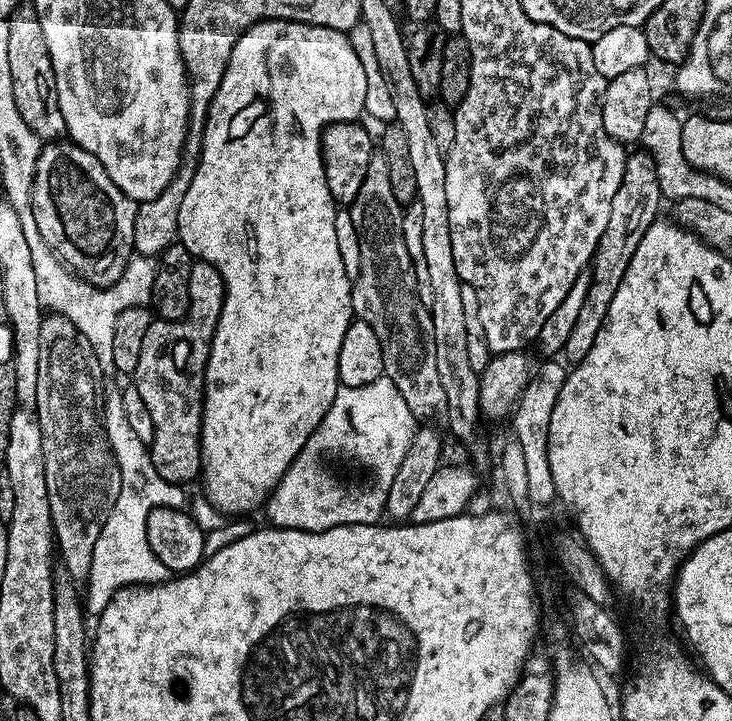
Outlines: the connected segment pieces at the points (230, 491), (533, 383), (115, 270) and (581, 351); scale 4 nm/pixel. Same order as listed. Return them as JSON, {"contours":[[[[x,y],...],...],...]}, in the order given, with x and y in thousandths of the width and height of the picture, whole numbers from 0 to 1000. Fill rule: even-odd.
{"contours":[[[[354,28],[351,33],[337,39],[317,65],[309,103],[303,103],[303,119],[298,119],[298,130],[292,130],[290,146],[284,148],[284,162],[276,175],[279,190],[273,194],[273,222],[266,223],[268,240],[254,264],[254,275],[249,275],[249,291],[243,291],[240,326],[245,337],[254,341],[262,356],[287,363],[287,369],[292,369],[298,380],[303,380],[306,393],[303,436],[298,441],[290,484],[279,515],[279,578],[273,619],[277,687],[283,688],[298,709],[313,717],[344,710],[354,699],[357,703],[365,695],[402,641],[402,635],[407,635],[413,619],[418,619],[434,596],[443,576],[456,558],[460,541],[467,537],[462,519],[462,491],[467,485],[467,469],[473,469],[473,458],[484,442],[481,388],[473,380],[473,369],[467,369],[462,325],[456,325],[462,284],[454,276],[451,258],[445,258],[437,189],[449,172],[474,166],[490,168],[497,161],[499,136],[500,97],[492,94],[489,75],[481,72],[480,61],[473,58],[469,49],[449,39],[428,39],[425,33],[414,33],[406,28]]],[[[749,497],[742,502],[745,505],[739,510],[736,506],[735,515],[716,538],[716,545],[710,549],[702,567],[702,578],[705,577],[702,605],[704,609],[710,610],[713,623],[717,624],[719,650],[723,659],[723,688],[727,698],[749,702],[753,693],[761,692],[757,663],[751,657],[751,635],[749,634],[751,574],[757,574],[757,558],[762,558],[762,546],[768,546],[768,535],[773,530],[777,512],[760,497]]],[[[97,197],[61,198],[45,247],[44,280],[57,330],[105,383],[137,399],[148,399],[167,386],[175,361],[183,354],[183,302],[189,283],[156,258],[128,214]]],[[[873,209],[865,216],[862,212],[852,223],[850,252],[833,286],[833,308],[828,308],[828,319],[817,336],[814,351],[809,354],[806,402],[801,402],[801,419],[795,419],[795,430],[784,445],[784,458],[779,469],[773,469],[768,494],[781,508],[791,505],[795,497],[801,497],[801,491],[806,491],[806,480],[811,480],[811,469],[817,469],[817,458],[822,458],[828,447],[833,419],[839,415],[844,397],[850,397],[855,369],[861,369],[861,358],[866,358],[866,347],[872,347],[877,325],[883,325],[883,319],[888,319],[891,309],[903,298],[904,273],[896,251],[896,232],[884,209]]]]}

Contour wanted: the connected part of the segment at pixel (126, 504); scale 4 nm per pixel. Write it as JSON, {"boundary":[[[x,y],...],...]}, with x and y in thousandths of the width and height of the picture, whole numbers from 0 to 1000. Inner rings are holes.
{"boundary":[[[163,542],[146,545],[142,558],[142,589],[153,621],[158,626],[158,639],[167,657],[167,680],[145,730],[139,730],[139,741],[134,741],[134,752],[128,752],[128,774],[123,779],[123,796],[117,806],[117,843],[126,852],[145,846],[156,824],[161,824],[168,816],[221,810],[231,803],[230,788],[221,785],[221,779],[216,779],[216,774],[210,774],[205,763],[205,752],[199,746],[199,724],[213,705],[253,703],[253,678],[245,671],[227,669],[227,663],[221,663],[221,657],[210,652],[204,617],[197,616],[189,602],[183,602],[172,580],[168,548]],[[186,627],[191,631],[191,671],[180,673],[180,648],[186,644]]]}

